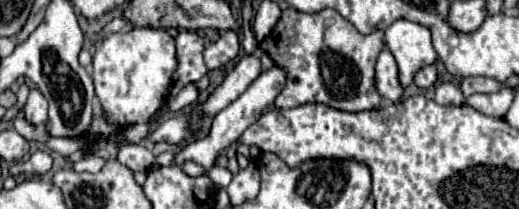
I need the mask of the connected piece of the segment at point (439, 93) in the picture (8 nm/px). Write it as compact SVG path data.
M438 84L434 90L434 100L438 104L454 104L454 106L464 104L464 96L460 88L456 88L454 84Z

